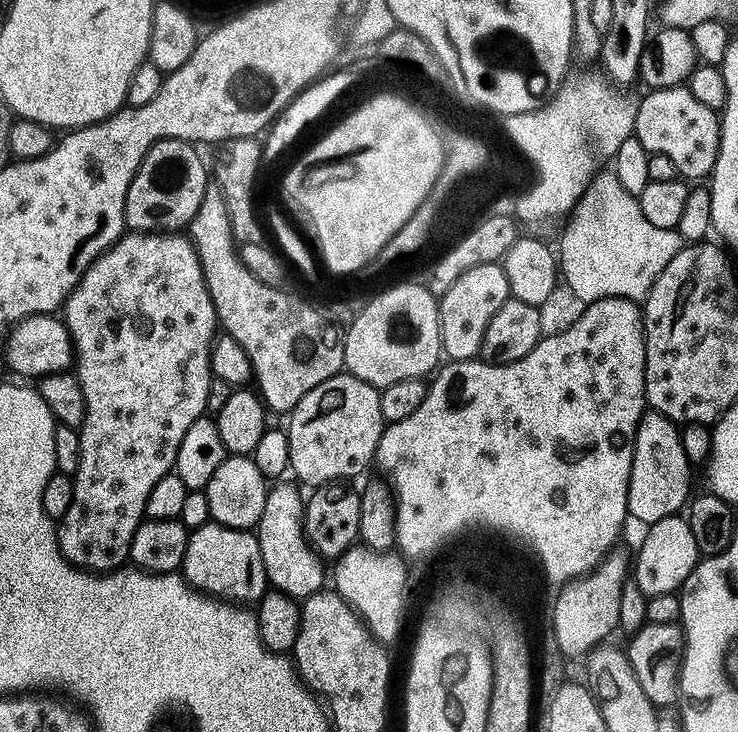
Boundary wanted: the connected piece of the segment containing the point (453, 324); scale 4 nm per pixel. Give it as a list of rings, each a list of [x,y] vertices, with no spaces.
[[[499,263],[479,264],[459,276],[438,300],[443,355],[449,361],[473,359],[481,351],[486,326],[509,298],[508,279]]]

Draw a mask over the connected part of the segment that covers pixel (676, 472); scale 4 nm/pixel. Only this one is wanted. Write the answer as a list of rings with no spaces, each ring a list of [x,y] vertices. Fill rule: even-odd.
[[[645,411],[640,417],[640,425],[636,428],[636,445],[634,446],[634,458],[630,470],[630,482],[628,483],[628,514],[634,521],[641,520],[644,526],[650,526],[667,516],[675,516],[689,503],[693,495],[692,470],[680,441],[681,429],[667,420],[658,412]]]

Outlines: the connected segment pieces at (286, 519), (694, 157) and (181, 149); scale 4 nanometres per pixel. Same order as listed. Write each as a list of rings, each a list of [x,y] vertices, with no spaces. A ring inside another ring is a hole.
[[[295,483],[269,487],[266,506],[258,525],[260,549],[269,583],[295,600],[308,599],[323,589],[325,565],[312,550],[304,534],[305,497]],[[293,484],[293,485],[292,485]],[[296,488],[297,489],[296,489]]]
[[[685,85],[649,91],[641,99],[634,136],[647,153],[670,158],[677,173],[686,180],[709,177],[720,150],[717,113],[694,98]]]
[[[160,140],[147,152],[127,191],[124,219],[131,231],[176,232],[191,223],[210,182],[207,165],[205,168],[198,152],[185,140]]]

